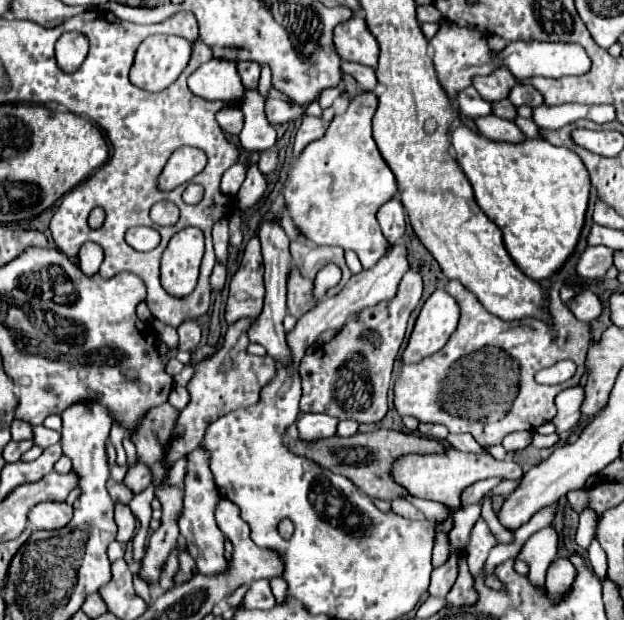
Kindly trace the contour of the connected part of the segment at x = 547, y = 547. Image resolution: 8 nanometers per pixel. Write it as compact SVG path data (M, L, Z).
M546 526L542 530L538 530L536 534L532 534L526 540L526 544L522 546L517 559L524 560L530 566L528 580L532 582L534 588L544 590L546 570L548 570L550 562L556 558L556 550L558 550L558 534L550 526Z

